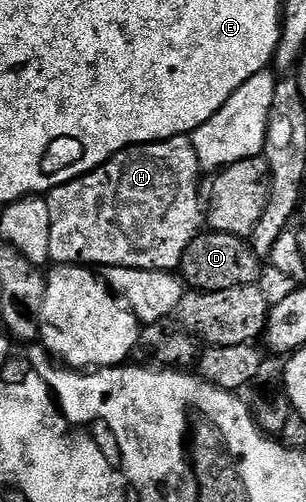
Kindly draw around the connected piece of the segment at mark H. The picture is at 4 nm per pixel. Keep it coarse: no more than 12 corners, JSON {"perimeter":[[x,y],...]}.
{"perimeter":[[192,137],[49,191],[49,262],[176,271],[207,214]]}

